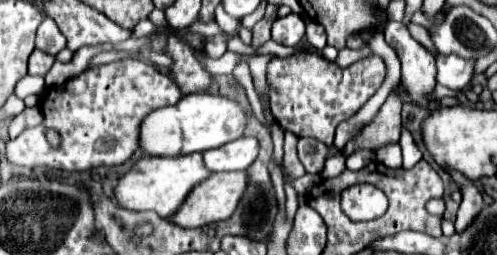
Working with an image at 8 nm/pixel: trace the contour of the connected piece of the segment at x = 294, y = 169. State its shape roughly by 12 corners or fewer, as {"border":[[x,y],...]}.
{"border":[[285,133],[285,169],[289,181],[305,175],[297,157],[297,137]]}

